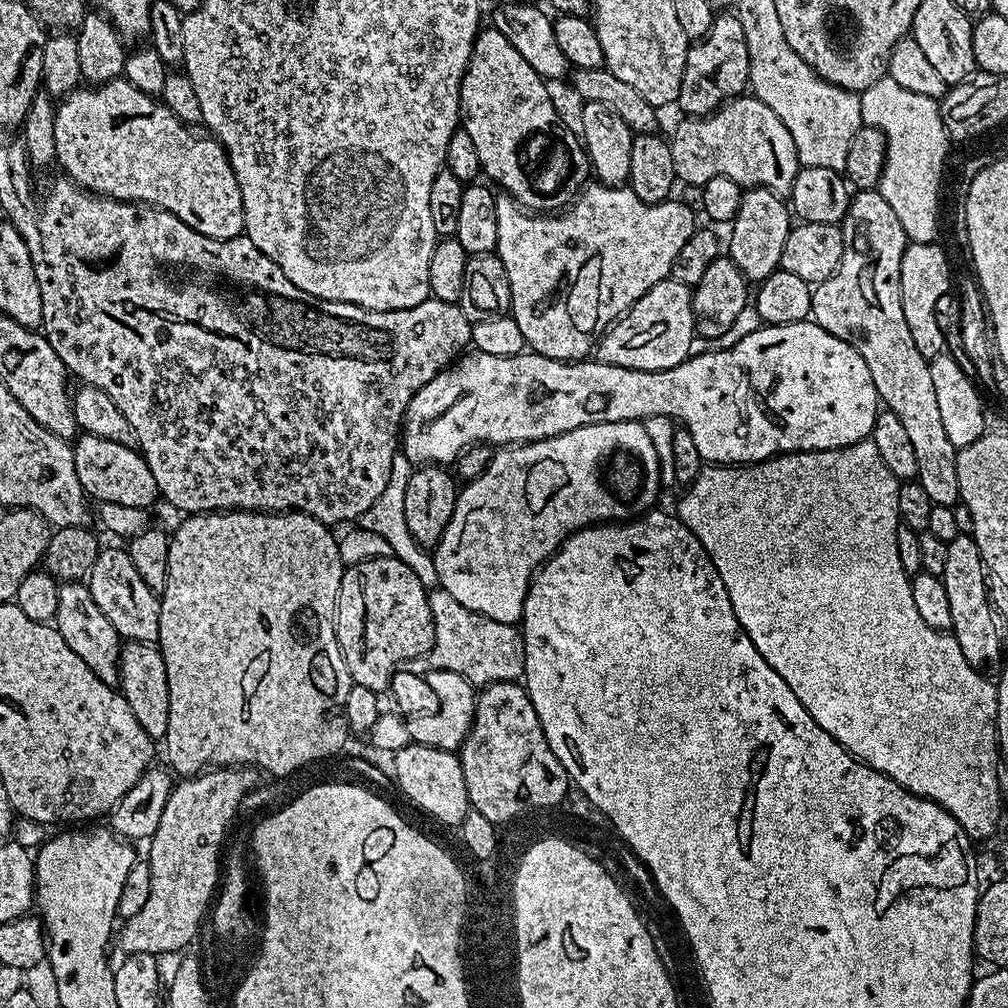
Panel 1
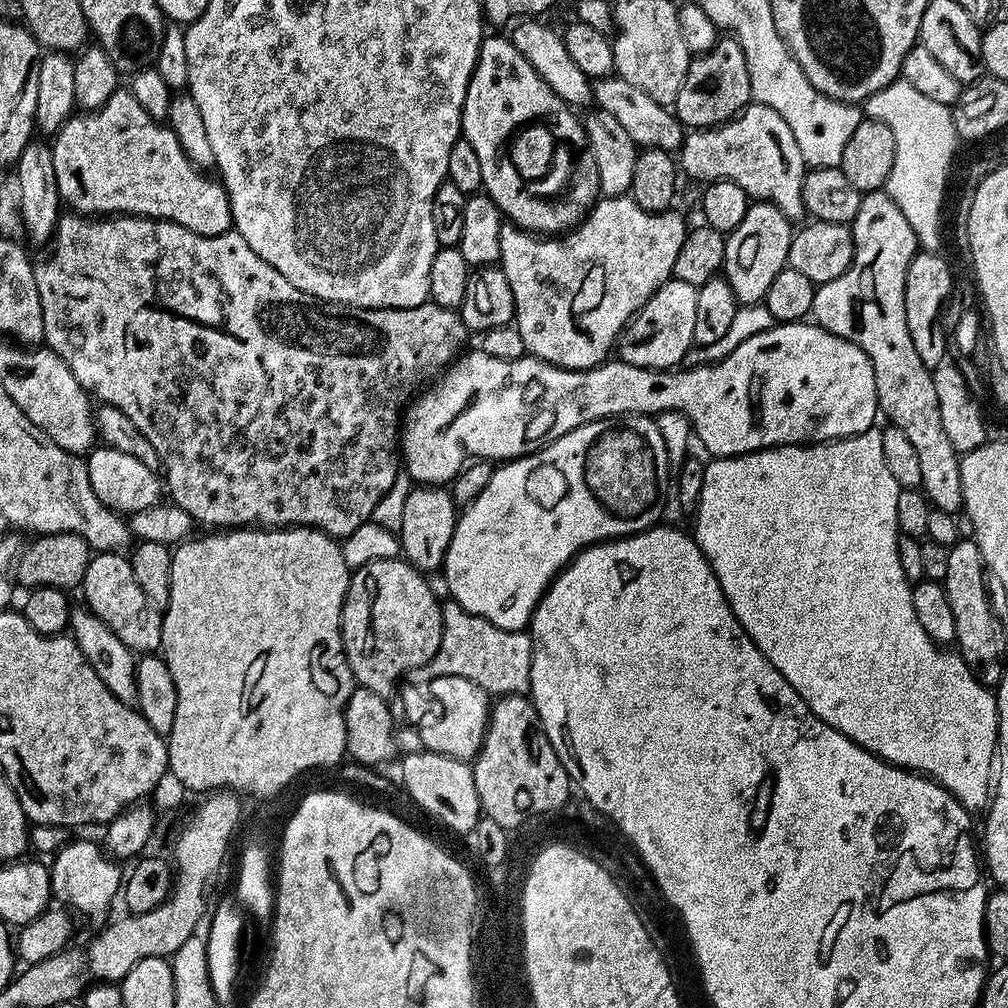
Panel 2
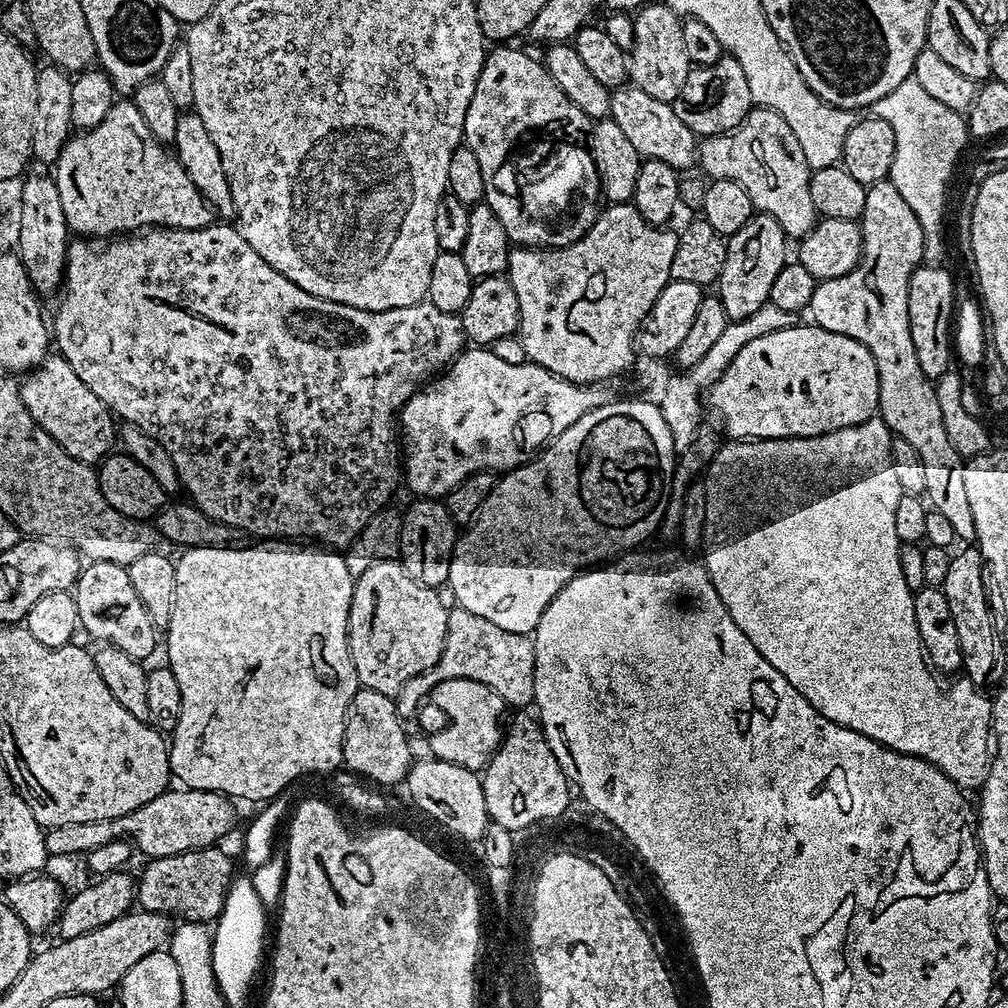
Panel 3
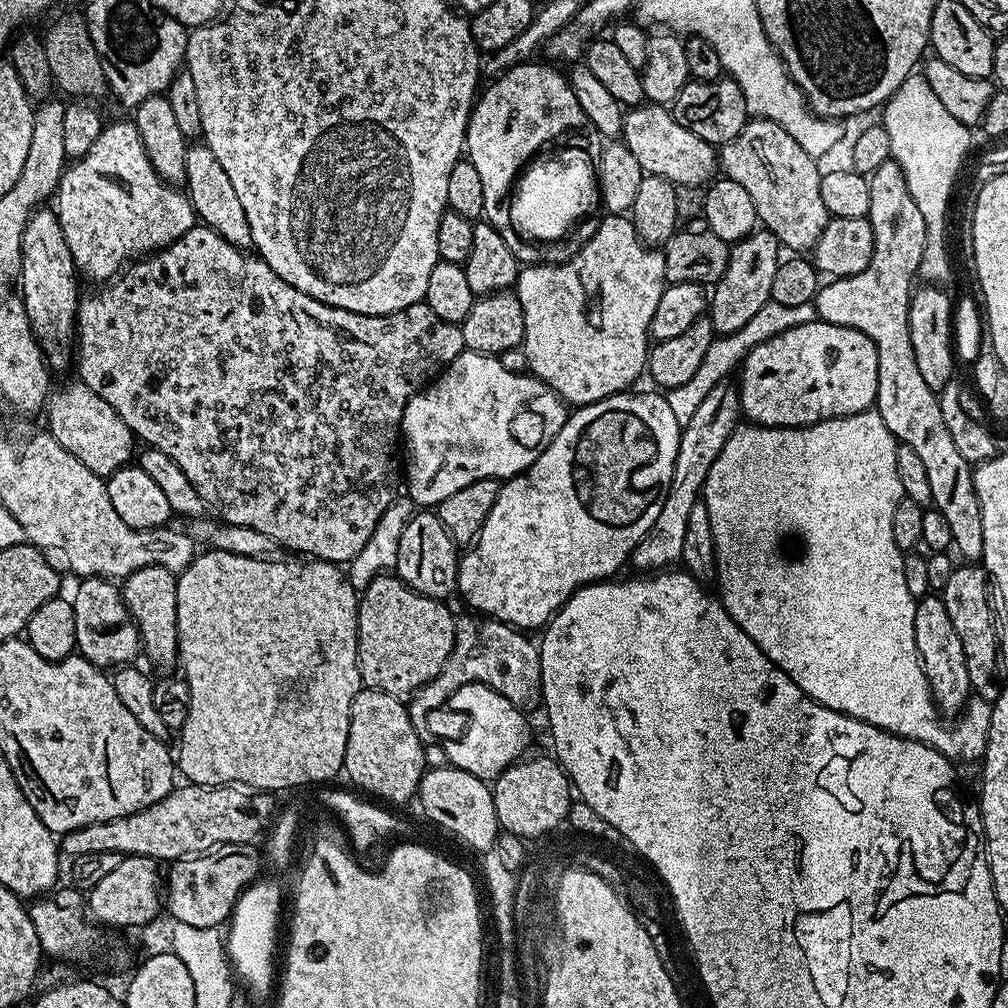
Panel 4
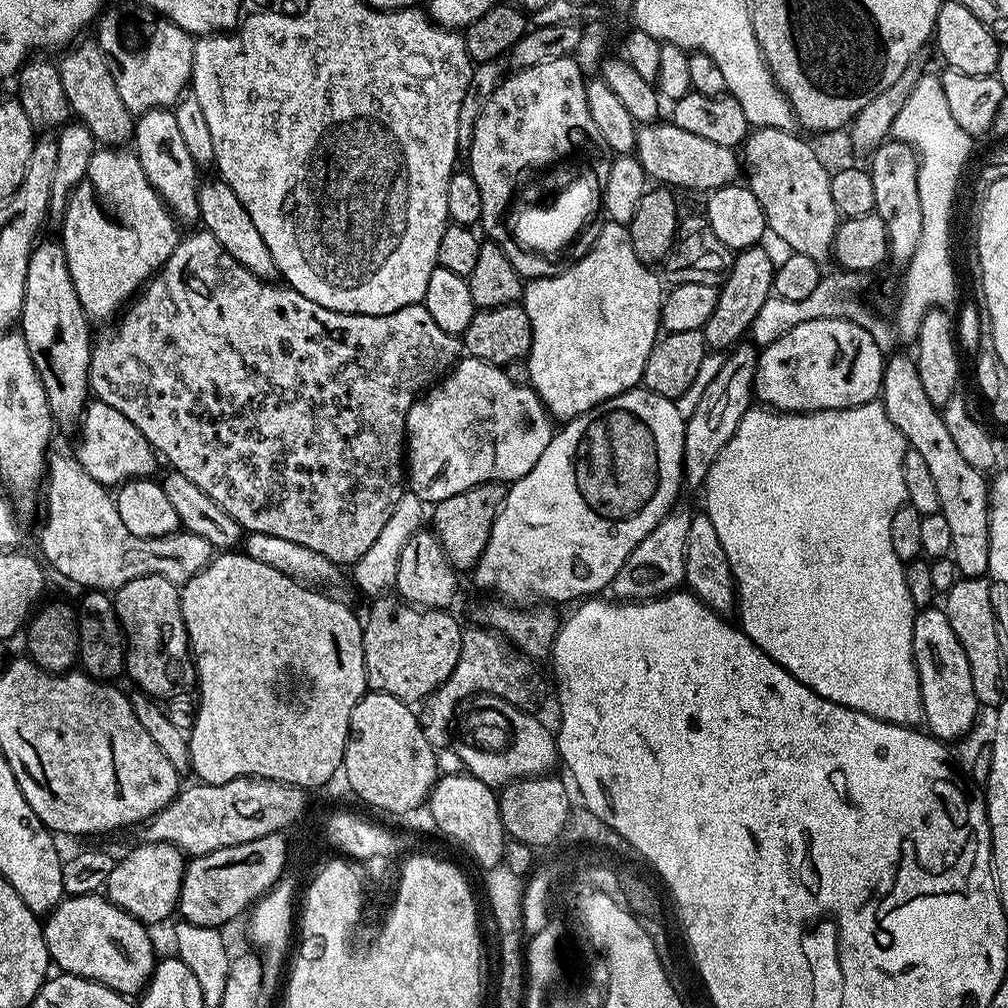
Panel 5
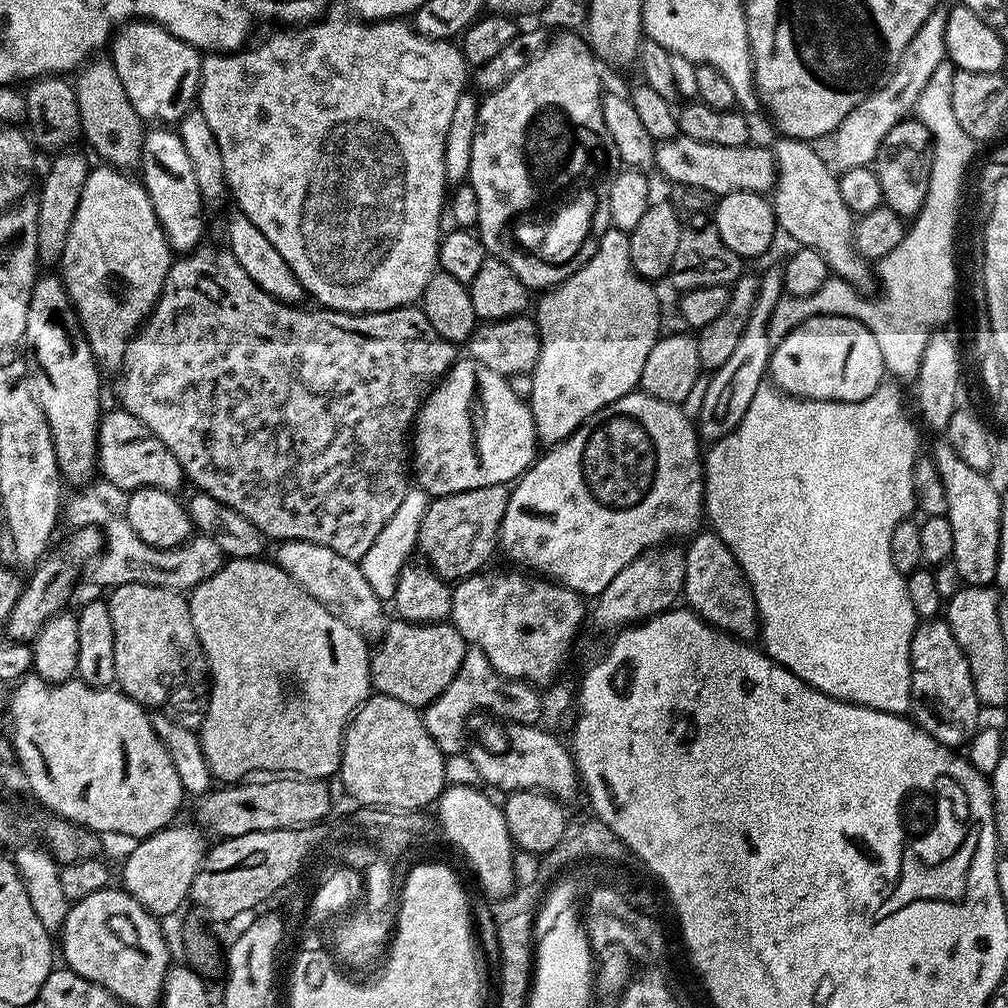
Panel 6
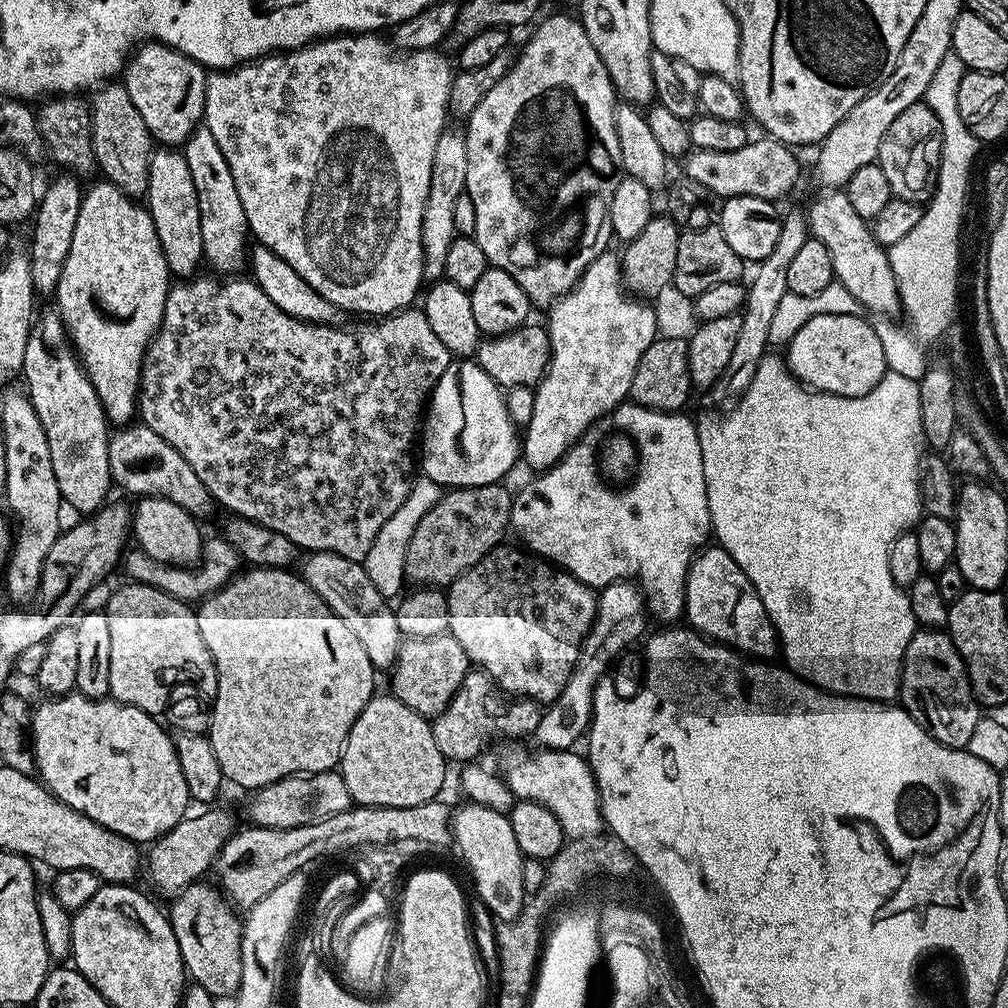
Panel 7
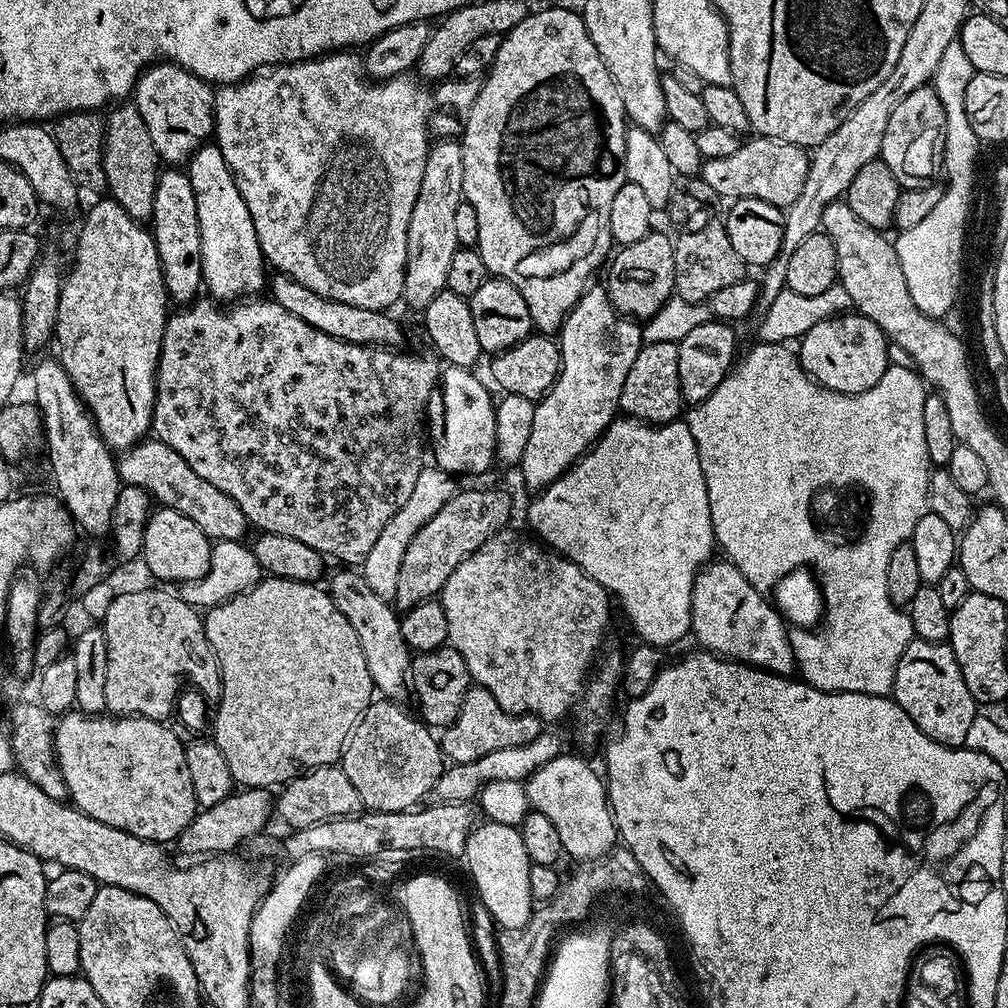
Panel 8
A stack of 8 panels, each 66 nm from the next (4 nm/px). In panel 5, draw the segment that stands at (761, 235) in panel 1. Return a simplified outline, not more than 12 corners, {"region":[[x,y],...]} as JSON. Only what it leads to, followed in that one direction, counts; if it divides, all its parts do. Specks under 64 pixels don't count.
{"region":[[764,246],[735,253],[702,329],[709,349],[749,335],[775,273]]}

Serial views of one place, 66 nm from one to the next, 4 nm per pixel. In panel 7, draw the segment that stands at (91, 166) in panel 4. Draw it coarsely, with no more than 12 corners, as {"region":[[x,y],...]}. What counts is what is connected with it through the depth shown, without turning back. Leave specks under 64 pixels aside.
{"region":[[84,192],[54,301],[106,416],[138,412],[170,273],[147,207]]}

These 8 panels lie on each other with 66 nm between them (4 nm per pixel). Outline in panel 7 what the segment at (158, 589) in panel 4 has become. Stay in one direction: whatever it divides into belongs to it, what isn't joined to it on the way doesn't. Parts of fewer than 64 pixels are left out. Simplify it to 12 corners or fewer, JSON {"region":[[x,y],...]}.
{"region":[[124,582],[108,600],[110,696],[143,712],[218,686],[185,601]]}

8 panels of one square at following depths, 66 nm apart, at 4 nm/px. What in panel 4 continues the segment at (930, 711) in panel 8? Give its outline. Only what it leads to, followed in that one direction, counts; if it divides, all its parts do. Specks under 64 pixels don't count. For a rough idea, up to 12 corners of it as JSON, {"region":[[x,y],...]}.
{"region":[[939,595],[916,601],[914,642],[945,717],[972,692],[962,642]]}

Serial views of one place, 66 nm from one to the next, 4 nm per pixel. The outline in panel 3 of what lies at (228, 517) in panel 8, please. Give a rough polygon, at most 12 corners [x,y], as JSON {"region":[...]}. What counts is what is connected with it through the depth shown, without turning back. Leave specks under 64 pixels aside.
{"region":[[49,355],[18,384],[30,418],[83,464],[118,440],[114,413]]}

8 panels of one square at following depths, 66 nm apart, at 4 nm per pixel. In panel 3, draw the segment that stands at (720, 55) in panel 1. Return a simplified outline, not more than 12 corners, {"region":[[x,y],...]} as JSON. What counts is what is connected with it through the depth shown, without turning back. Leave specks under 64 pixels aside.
{"region":[[733,56],[689,67],[674,114],[697,138],[742,126],[753,102]]}

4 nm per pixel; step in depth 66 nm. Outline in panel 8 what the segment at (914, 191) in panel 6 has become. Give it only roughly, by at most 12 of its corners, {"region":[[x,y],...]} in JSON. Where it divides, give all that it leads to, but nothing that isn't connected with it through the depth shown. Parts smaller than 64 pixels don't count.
{"region":[[925,86],[894,106],[879,159],[901,189],[941,171],[946,114]]}

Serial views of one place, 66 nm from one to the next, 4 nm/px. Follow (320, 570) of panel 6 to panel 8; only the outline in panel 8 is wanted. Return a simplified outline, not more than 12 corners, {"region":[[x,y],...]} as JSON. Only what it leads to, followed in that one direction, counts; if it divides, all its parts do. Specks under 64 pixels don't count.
{"region":[[359,571],[326,584],[373,689],[407,701],[413,657],[397,609]]}

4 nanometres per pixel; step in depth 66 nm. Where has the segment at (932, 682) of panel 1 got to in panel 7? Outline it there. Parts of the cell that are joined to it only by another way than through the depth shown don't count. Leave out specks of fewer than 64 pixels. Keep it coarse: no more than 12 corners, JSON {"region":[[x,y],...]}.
{"region":[[766,354],[695,421],[789,672],[892,702],[918,631],[919,383]]}

